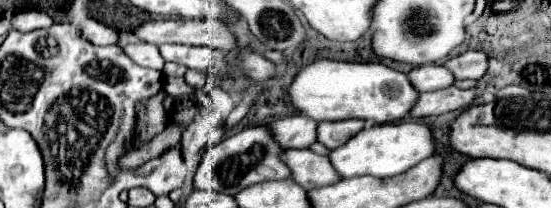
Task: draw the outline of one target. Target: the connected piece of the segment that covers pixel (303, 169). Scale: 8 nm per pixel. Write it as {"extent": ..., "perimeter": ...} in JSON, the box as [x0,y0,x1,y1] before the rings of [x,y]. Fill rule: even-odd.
{"extent":[279,150,339,190],"perimeter":[[[285,150],[279,154],[279,158],[283,158],[283,164],[289,166],[291,180],[305,182],[301,184],[301,188],[305,190],[313,190],[325,184],[339,182],[339,176],[333,170],[327,156],[313,154],[311,150]]]}

